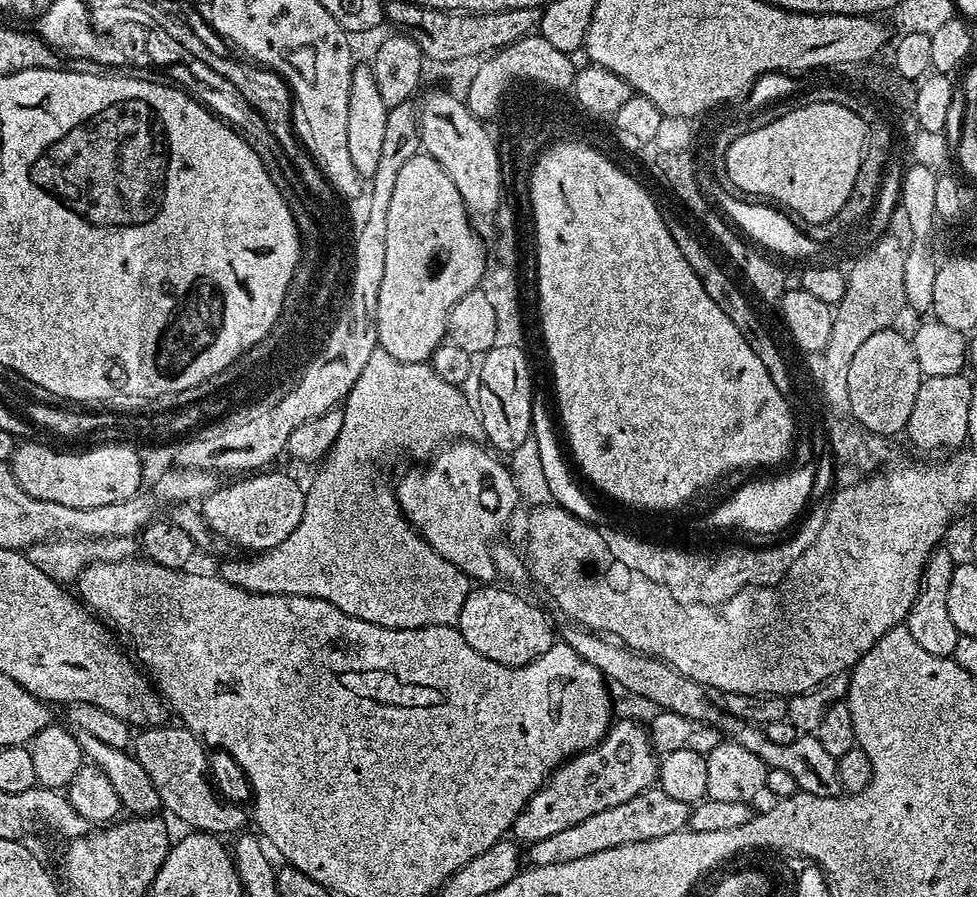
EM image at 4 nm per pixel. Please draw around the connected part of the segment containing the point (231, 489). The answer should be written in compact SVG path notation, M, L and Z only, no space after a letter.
M261 470L255 474L236 478L233 484L221 483L202 500L204 521L213 533L229 540L236 548L245 548L245 553L259 554L286 542L290 534L302 522L305 489L292 476L274 470Z

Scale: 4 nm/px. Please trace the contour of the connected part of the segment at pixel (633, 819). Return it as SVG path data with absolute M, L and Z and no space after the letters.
M653 786L634 794L634 798L621 802L619 806L610 806L610 810L592 814L569 829L550 834L549 837L529 845L526 858L533 867L561 865L589 857L590 854L602 853L604 850L614 850L614 846L630 846L634 842L666 838L666 834L674 834L687 825L689 811L690 805L686 802L678 802L678 798L670 798L666 790Z

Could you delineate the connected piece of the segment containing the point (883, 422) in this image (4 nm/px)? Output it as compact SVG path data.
M885 330L871 334L854 355L849 376L851 415L868 432L889 437L895 437L896 432L903 433L907 429L914 394L918 394L922 379L911 343L893 332Z

